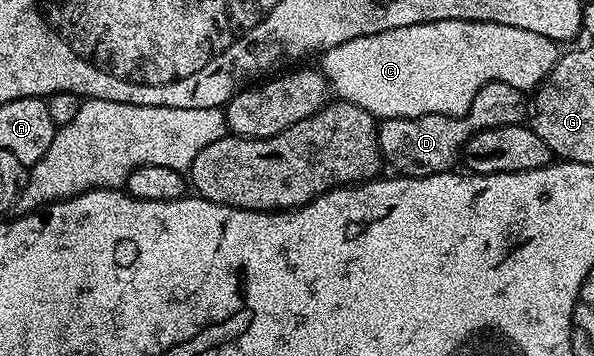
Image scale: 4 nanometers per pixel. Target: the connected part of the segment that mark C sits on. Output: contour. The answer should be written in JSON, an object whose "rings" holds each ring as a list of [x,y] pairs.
{"rings":[[[438,20],[437,22],[418,24],[417,26],[397,26],[393,30],[385,30],[381,34],[365,34],[361,38],[341,42],[341,46],[333,46],[328,52],[322,53],[321,71],[328,82],[330,91],[338,99],[348,100],[353,106],[361,106],[361,110],[365,110],[370,116],[374,116],[380,121],[417,118],[429,114],[464,116],[469,110],[469,106],[473,106],[473,98],[477,98],[477,90],[481,90],[481,86],[485,86],[489,82],[505,82],[509,86],[524,90],[538,89],[543,79],[549,75],[555,63],[559,61],[560,55],[561,48],[556,41],[545,38],[541,34],[533,34],[533,30],[521,30],[517,26],[494,24],[488,20]]]}

